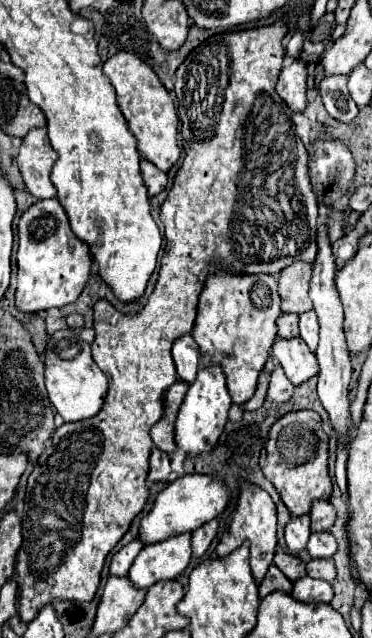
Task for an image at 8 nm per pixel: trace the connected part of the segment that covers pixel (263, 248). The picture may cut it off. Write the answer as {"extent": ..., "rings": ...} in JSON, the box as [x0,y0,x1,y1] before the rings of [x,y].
{"extent":[17,16,317,622],"rings":[[[281,16],[277,18],[273,24],[269,26],[259,26],[259,28],[249,28],[249,30],[231,30],[229,34],[213,34],[211,38],[207,38],[205,42],[201,42],[187,58],[185,62],[177,68],[177,78],[175,78],[175,94],[177,94],[177,114],[179,114],[179,130],[181,130],[181,144],[185,150],[185,158],[179,166],[179,172],[175,176],[173,188],[169,190],[165,202],[161,204],[161,212],[159,218],[165,226],[165,238],[167,238],[167,248],[165,254],[161,258],[161,270],[159,270],[159,278],[155,284],[155,290],[151,292],[147,304],[135,312],[135,314],[123,314],[119,312],[111,302],[107,300],[97,300],[93,310],[95,310],[95,342],[91,344],[93,348],[93,358],[97,362],[97,366],[103,370],[103,374],[109,380],[109,392],[105,398],[103,408],[99,410],[99,414],[95,414],[89,420],[81,420],[81,422],[71,422],[71,424],[63,424],[61,428],[55,430],[53,438],[49,440],[49,448],[45,448],[45,452],[39,456],[37,466],[33,468],[31,476],[29,476],[29,484],[27,484],[27,494],[25,494],[25,510],[23,510],[23,544],[17,552],[17,574],[19,574],[19,616],[23,622],[33,620],[33,616],[43,608],[43,604],[51,602],[53,598],[63,598],[63,600],[83,600],[89,602],[93,600],[97,586],[99,586],[99,574],[101,568],[105,564],[105,556],[113,550],[113,546],[121,540],[121,536],[129,530],[131,520],[143,510],[149,490],[145,486],[147,480],[147,472],[149,472],[149,456],[151,456],[151,436],[149,430],[153,424],[157,424],[163,416],[165,410],[165,392],[167,388],[171,388],[177,380],[175,374],[175,366],[173,366],[173,358],[171,358],[171,346],[177,338],[181,338],[183,334],[189,334],[193,330],[195,324],[195,316],[197,316],[197,302],[199,302],[199,294],[203,290],[203,282],[211,272],[225,268],[229,272],[267,272],[267,274],[277,274],[281,272],[285,266],[293,264],[293,254],[305,262],[313,262],[315,254],[317,254],[317,198],[309,188],[309,176],[307,176],[307,150],[301,142],[301,138],[295,132],[295,124],[291,120],[291,110],[285,104],[285,100],[281,100],[281,96],[275,92],[275,82],[277,76],[283,68],[283,58],[285,58],[285,46],[283,46],[283,38],[287,36],[287,24],[289,18]]]}

